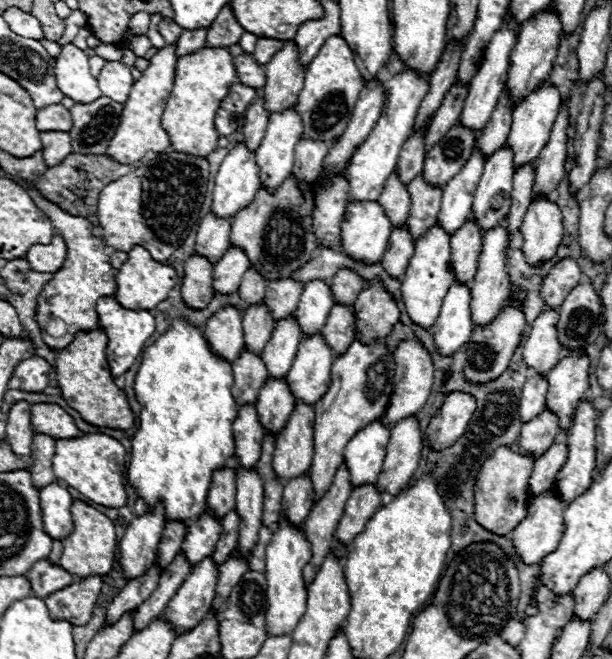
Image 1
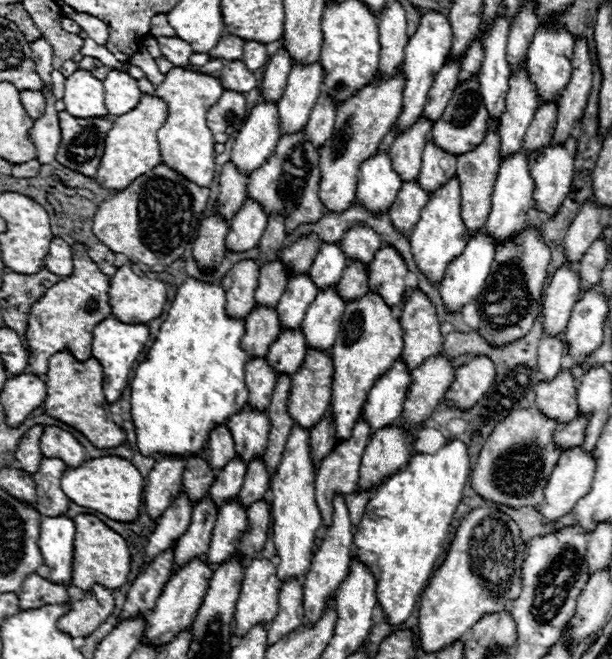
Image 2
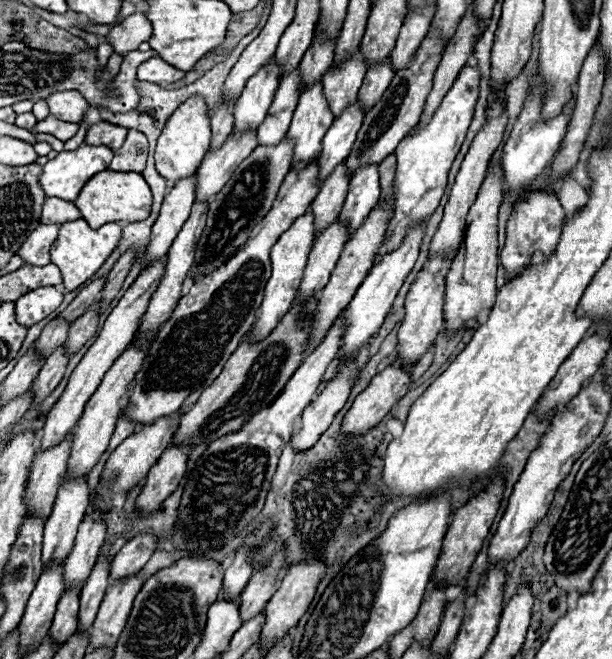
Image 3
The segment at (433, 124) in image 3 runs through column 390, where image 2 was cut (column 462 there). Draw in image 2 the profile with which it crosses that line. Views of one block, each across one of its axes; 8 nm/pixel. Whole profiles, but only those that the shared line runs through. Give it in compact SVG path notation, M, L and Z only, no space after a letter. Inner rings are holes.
M454 176L450 182L442 184L434 194L430 194L426 206L420 210L420 220L416 222L410 244L412 244L412 254L420 266L420 270L430 276L430 280L440 282L446 266L464 250L470 232L462 220L462 194L460 194L460 180Z

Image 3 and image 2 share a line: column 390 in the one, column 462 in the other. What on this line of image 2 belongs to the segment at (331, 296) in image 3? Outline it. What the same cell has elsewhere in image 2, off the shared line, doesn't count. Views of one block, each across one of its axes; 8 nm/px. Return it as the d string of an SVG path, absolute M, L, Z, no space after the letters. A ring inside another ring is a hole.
M490 124L480 146L458 156L458 180L462 182L462 218L470 232L478 232L490 214L490 196L500 168L500 136L498 124Z

